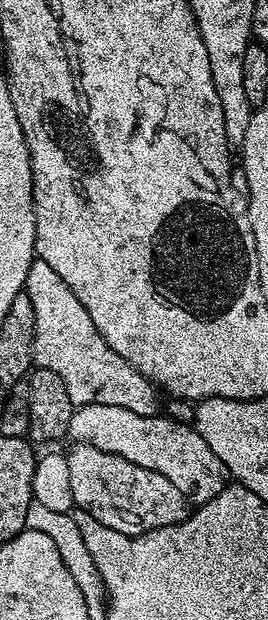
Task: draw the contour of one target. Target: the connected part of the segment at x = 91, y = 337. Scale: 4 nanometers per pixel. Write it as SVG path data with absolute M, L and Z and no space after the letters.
M33 259L30 272L24 281L24 293L30 296L34 307L33 365L41 370L57 373L73 403L104 403L148 417L157 413L158 392L155 385L106 344L78 296L71 292L70 286L50 264Z

